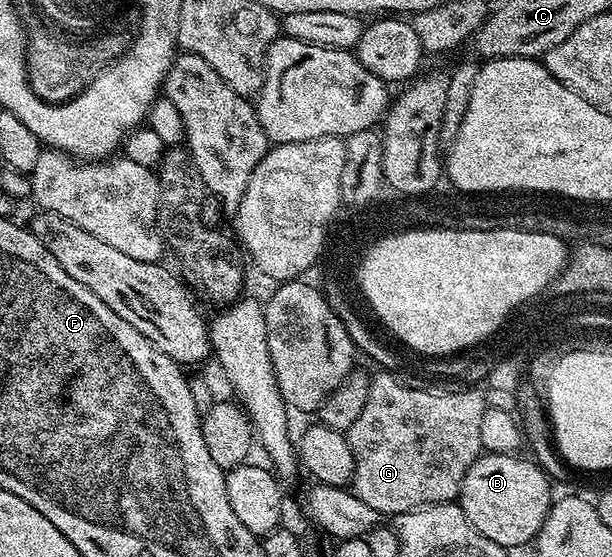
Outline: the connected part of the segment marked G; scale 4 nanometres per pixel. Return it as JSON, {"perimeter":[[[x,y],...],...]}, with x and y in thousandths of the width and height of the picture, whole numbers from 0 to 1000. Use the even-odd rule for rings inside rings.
{"perimeter":[[[618,668],[624,671],[611,671],[605,680],[605,702],[601,704],[601,718],[595,725],[595,740],[588,740],[582,761],[575,761],[572,772],[564,774],[569,797],[575,804],[575,819],[578,820],[578,856],[575,860],[575,885],[588,890],[588,898],[595,898],[595,905],[614,912],[614,919],[621,926],[649,926],[665,923],[675,916],[683,916],[688,908],[721,910],[722,901],[735,905],[743,899],[755,885],[755,864],[765,847],[765,840],[771,840],[775,828],[789,813],[788,792],[784,790],[784,754],[791,754],[791,740],[794,738],[794,711],[784,698],[781,700],[755,700],[761,697],[732,697],[739,700],[688,700],[683,693],[662,693],[657,686],[649,686],[642,679],[642,670]]]}

